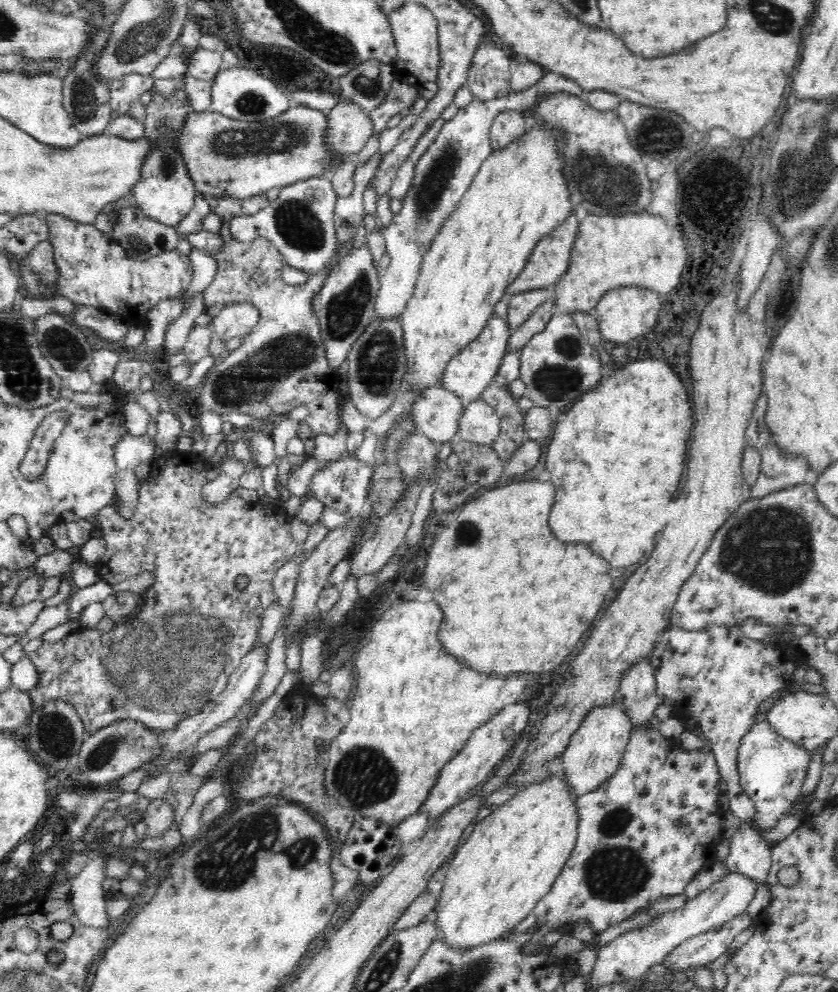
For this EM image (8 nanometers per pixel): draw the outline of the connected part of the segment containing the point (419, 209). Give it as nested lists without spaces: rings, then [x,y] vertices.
[[[545,73],[536,84],[528,84],[524,90],[518,92],[510,89],[504,97],[494,98],[494,100],[481,100],[474,97],[470,104],[462,106],[450,120],[442,124],[434,142],[418,158],[412,185],[401,198],[400,212],[394,212],[389,226],[379,228],[386,241],[386,252],[390,256],[390,263],[386,270],[380,273],[375,315],[393,317],[403,313],[406,303],[416,288],[424,255],[430,250],[432,241],[438,236],[444,221],[454,212],[456,203],[467,191],[480,165],[493,151],[490,130],[494,117],[504,110],[518,110],[526,118],[531,118],[535,109],[545,99],[552,97],[552,94],[560,93],[579,97],[584,95],[574,81],[564,79],[564,76]]]

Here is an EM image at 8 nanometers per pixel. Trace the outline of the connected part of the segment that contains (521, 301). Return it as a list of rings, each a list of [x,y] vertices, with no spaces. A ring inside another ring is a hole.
[[[536,289],[512,295],[508,299],[508,326],[511,330],[526,322],[535,308],[550,299],[550,290]]]

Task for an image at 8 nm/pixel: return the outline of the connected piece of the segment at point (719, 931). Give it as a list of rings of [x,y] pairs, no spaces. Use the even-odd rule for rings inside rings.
[[[747,912],[728,920],[718,928],[704,934],[693,936],[675,946],[661,964],[666,968],[685,971],[688,966],[706,965],[722,954],[732,944],[733,938],[741,931],[753,925],[752,917]]]

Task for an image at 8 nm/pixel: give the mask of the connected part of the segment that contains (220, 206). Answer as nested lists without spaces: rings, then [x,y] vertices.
[[[278,189],[252,196],[249,200],[238,200],[224,196],[224,198],[207,197],[210,206],[210,213],[220,219],[220,230],[218,238],[222,240],[222,248],[216,254],[208,254],[216,263],[216,272],[210,284],[203,292],[204,308],[207,310],[212,306],[220,306],[222,303],[232,303],[233,301],[250,301],[256,305],[260,311],[258,324],[242,338],[242,344],[236,350],[227,352],[223,357],[217,359],[207,372],[206,380],[201,385],[195,395],[194,402],[199,409],[206,409],[225,417],[228,414],[238,413],[244,417],[259,421],[273,414],[290,414],[295,408],[305,406],[309,414],[305,418],[306,424],[312,425],[316,436],[320,434],[333,436],[338,431],[338,424],[342,422],[338,418],[338,401],[340,396],[339,383],[333,383],[332,366],[328,366],[324,359],[323,344],[319,326],[317,325],[315,307],[310,307],[312,294],[320,288],[318,278],[314,276],[308,280],[308,284],[302,290],[296,290],[291,284],[284,283],[281,271],[275,270],[275,261],[282,260],[281,252],[276,248],[268,237],[256,237],[254,240],[238,242],[231,237],[230,230],[225,224],[225,220],[232,216],[254,215],[277,197]]]

